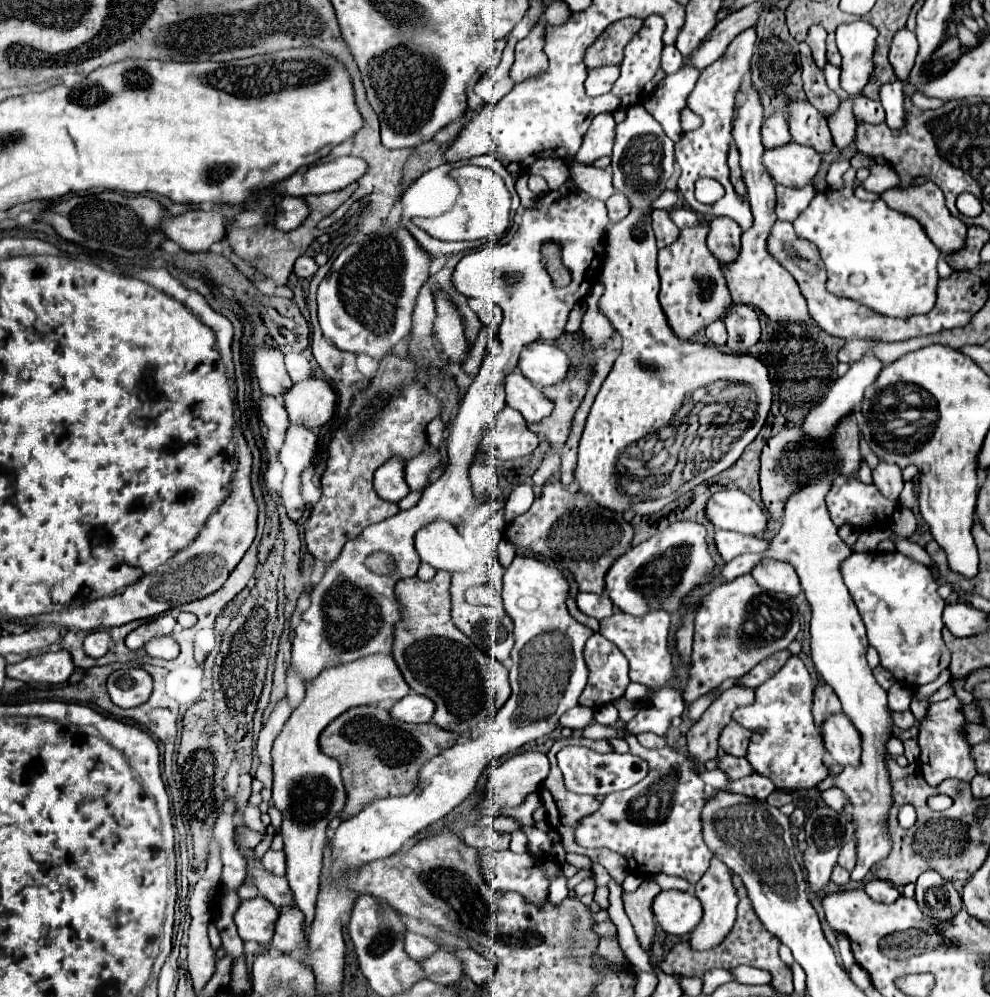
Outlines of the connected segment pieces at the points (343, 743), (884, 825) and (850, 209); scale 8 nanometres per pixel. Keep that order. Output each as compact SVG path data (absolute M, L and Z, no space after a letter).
M358 706L338 716L322 730L320 748L326 756L340 762L346 788L346 806L338 814L348 820L368 802L384 796L404 796L418 786L418 772L426 760L438 756L458 742L458 734L438 728L436 724L406 724L390 720L388 710L378 706Z
M824 474L824 476L818 476L816 480L812 480L812 484L808 484L806 488L800 488L794 496L790 496L790 500L786 502L786 510L784 510L784 518L782 518L782 528L780 532L772 538L770 542L770 550L766 550L764 554L742 554L742 556L736 556L734 560L726 562L720 570L720 576L722 580L734 580L742 574L748 574L764 556L770 556L770 558L776 558L776 560L782 560L782 562L790 562L800 578L800 584L802 584L802 590L806 594L806 600L810 602L810 608L812 608L812 620L810 620L810 648L812 648L812 662L818 670L818 674L822 676L822 680L826 684L830 684L836 692L836 696L840 698L842 702L842 710L844 714L852 720L854 728L860 732L860 738L862 738L862 764L858 764L858 768L854 766L846 766L842 770L840 776L836 778L826 778L820 788L830 788L830 786L838 786L846 792L848 800L850 800L850 806L852 806L852 820L856 824L856 830L854 830L854 838L856 838L856 868L852 870L852 880L854 882L862 882L866 878L866 874L870 872L870 868L878 862L878 860L884 860L888 854L890 854L890 848L892 848L892 840L890 840L890 830L888 830L888 812L892 808L892 784L890 784L890 776L888 776L888 768L886 768L886 742L894 736L892 730L894 730L894 720L892 720L892 712L888 708L888 700L886 700L886 690L882 686L876 684L874 676L872 676L872 670L866 662L866 648L868 648L868 640L866 640L866 628L864 628L864 622L856 610L856 604L852 602L850 594L848 594L848 588L844 586L842 582L842 572L840 572L840 564L842 560L846 560L846 556L850 556L854 550L852 546L848 546L840 536L838 536L838 528L834 526L834 522L830 520L828 516L828 510L826 510L826 502L824 502L824 496L826 492L830 490L830 484L834 480L834 474Z
M850 168L844 174L846 186L842 190L826 188L816 192L810 206L794 220L794 230L798 232L798 236L814 242L820 250L820 256L828 270L828 290L836 296L858 300L860 304L884 316L910 318L916 314L930 312L936 302L936 284L938 284L936 262L940 258L940 250L926 236L922 224L912 216L888 208L884 200L876 200L876 202L858 200L852 188L854 178L856 178L856 170Z

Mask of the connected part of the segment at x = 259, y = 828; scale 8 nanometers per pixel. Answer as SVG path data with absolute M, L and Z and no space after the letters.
M248 804L246 808L244 808L244 822L248 824L248 828L252 828L252 830L256 830L256 832L266 832L266 826L262 824L262 820L260 820L260 810L258 810L258 806L252 806L252 804Z

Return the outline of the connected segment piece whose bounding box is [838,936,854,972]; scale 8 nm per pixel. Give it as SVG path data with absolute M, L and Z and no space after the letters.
M844 936L844 938L840 938L838 946L840 946L840 958L842 958L842 966L844 966L844 970L848 972L848 970L850 970L850 966L854 964L854 956L852 956L852 950L850 950L850 944L848 944L848 938L846 938L846 936Z

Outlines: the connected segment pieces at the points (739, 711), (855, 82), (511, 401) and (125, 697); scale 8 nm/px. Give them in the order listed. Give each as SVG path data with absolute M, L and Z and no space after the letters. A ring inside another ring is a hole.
M790 656L790 660L780 668L776 676L766 680L756 688L756 702L750 706L740 706L734 710L732 718L744 728L756 730L750 740L746 760L754 768L754 772L768 776L778 790L790 792L808 792L816 790L816 786L828 776L824 766L824 744L820 738L820 730L812 720L812 692L814 682L798 656ZM764 728L760 734L758 730Z
M856 20L854 24L842 24L836 30L836 44L842 54L842 74L840 88L850 96L860 94L868 82L874 68L872 52L878 32L866 20Z
M518 372L506 376L506 402L510 408L518 410L528 422L542 420L554 408L552 402L538 388L534 388L530 380L526 380Z
M120 668L108 676L108 694L120 708L140 706L152 694L152 676L142 668Z

